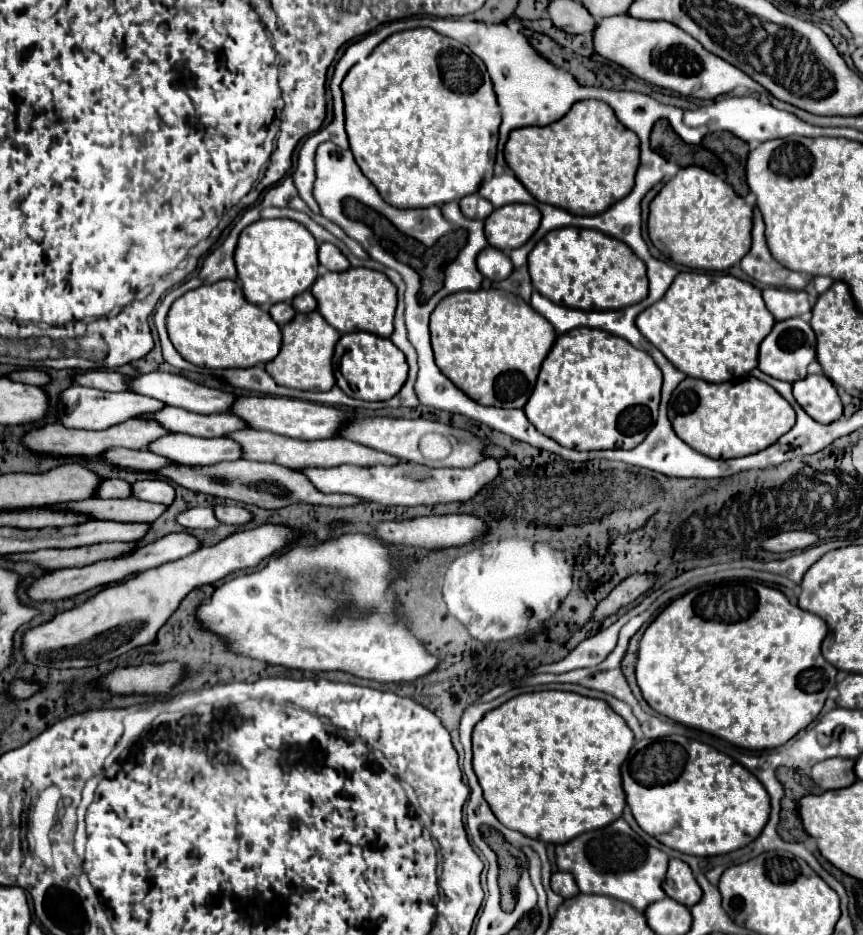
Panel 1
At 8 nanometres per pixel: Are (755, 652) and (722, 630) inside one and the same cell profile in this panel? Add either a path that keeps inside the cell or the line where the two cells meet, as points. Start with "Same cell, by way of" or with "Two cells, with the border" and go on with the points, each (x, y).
Same cell, by way of (749, 654)

